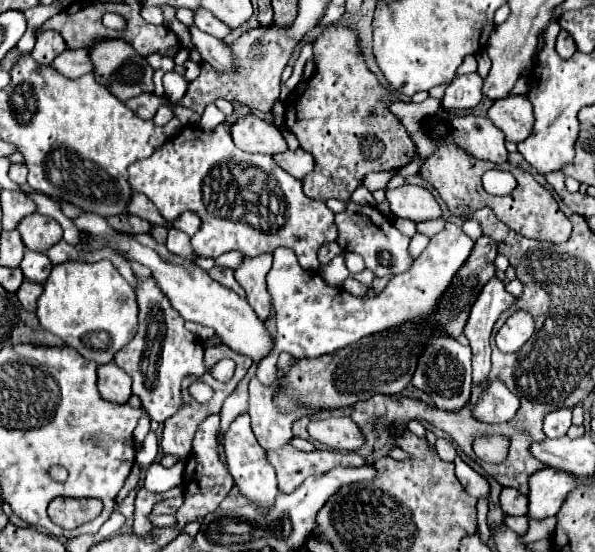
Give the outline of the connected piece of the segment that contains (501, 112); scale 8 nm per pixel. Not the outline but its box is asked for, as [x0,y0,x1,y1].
[489,95,533,143]

